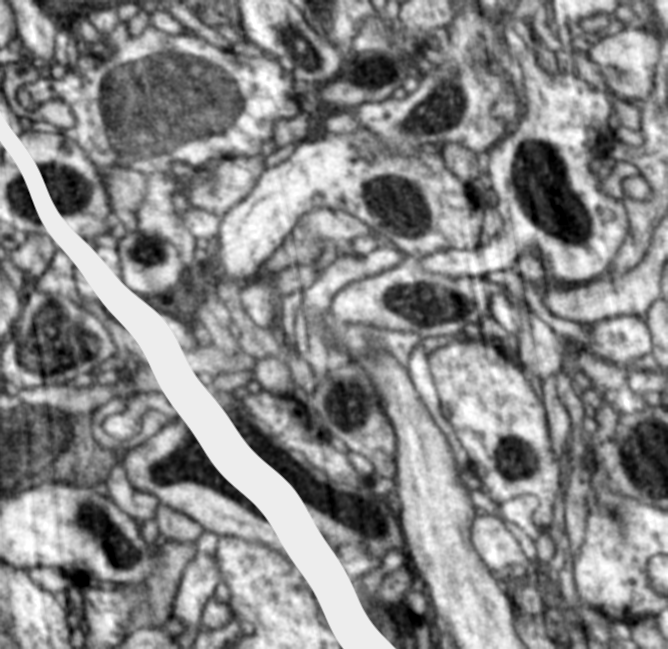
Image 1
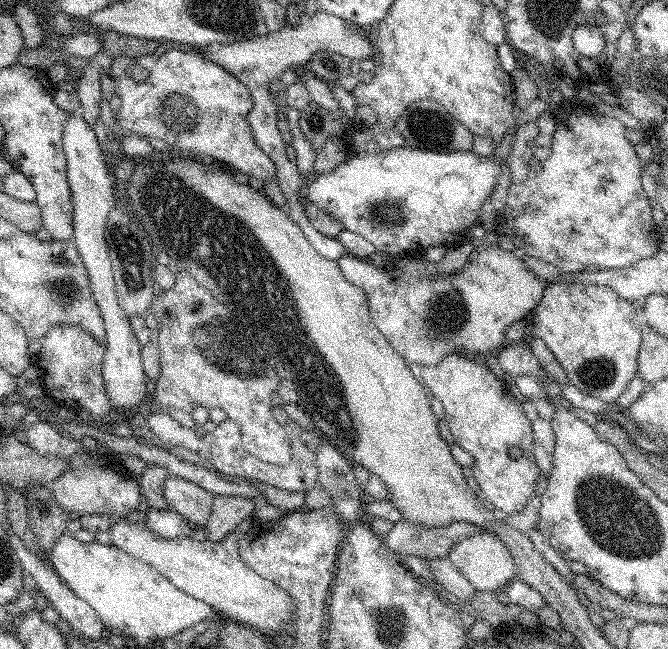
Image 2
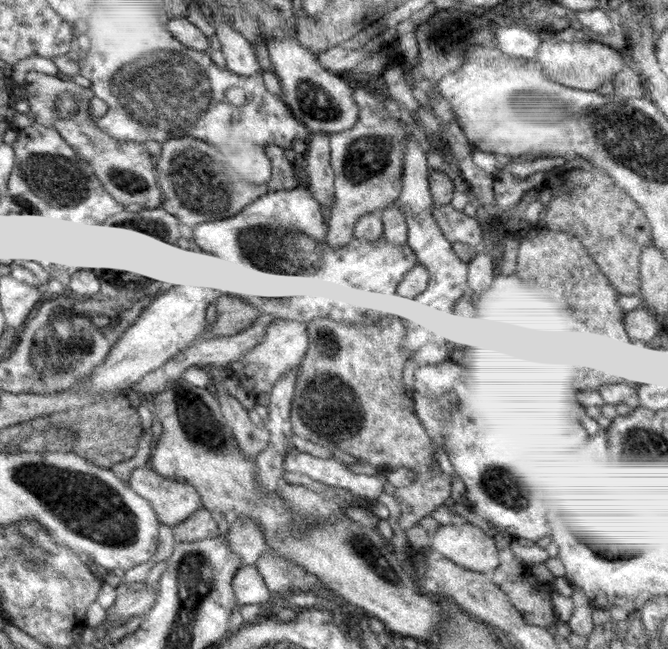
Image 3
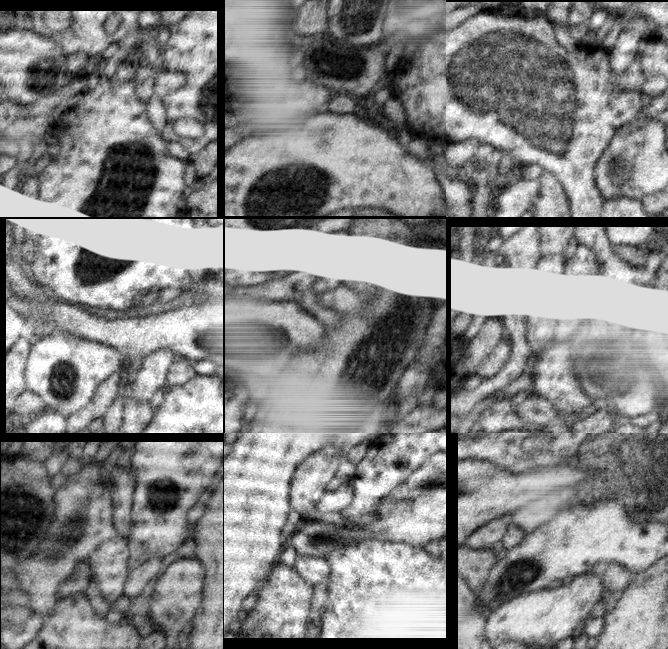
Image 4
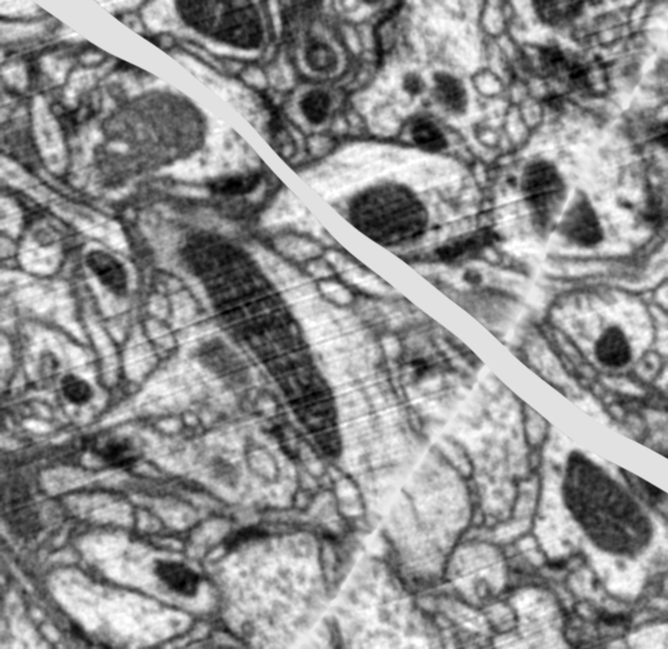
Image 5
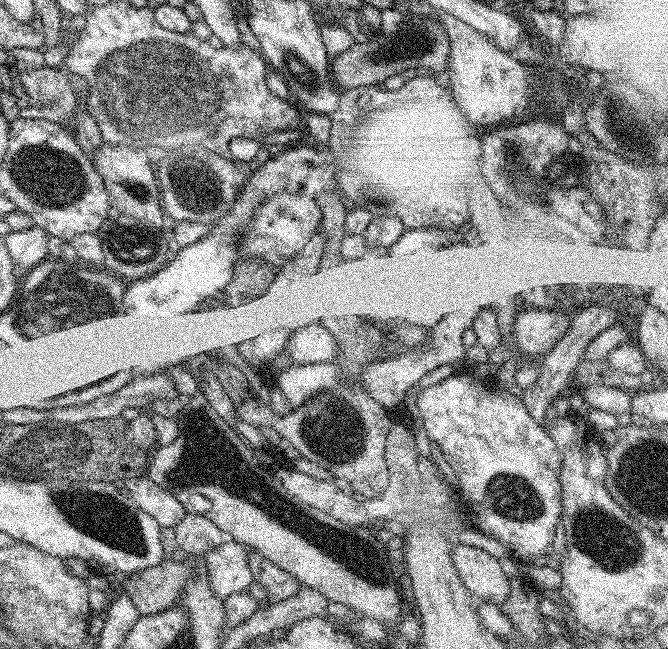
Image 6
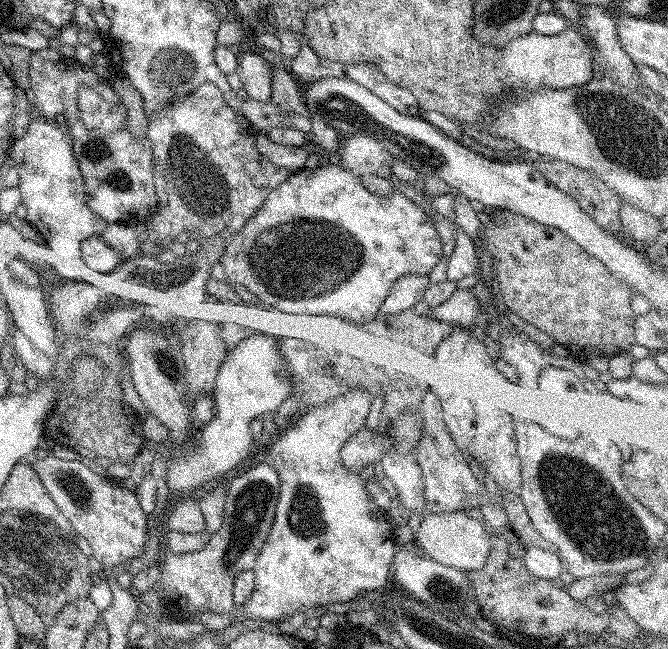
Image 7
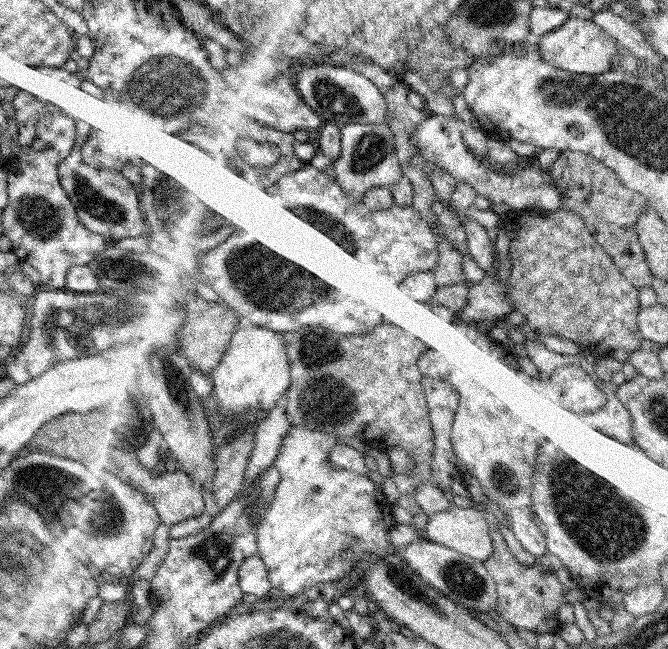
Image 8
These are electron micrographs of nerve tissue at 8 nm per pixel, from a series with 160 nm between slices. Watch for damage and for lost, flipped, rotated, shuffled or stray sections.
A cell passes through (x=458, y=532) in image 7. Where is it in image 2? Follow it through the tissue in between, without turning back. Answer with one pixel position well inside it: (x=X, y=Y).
(x=483, y=558)

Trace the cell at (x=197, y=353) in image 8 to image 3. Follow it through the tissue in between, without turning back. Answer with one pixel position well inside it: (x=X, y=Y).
(x=235, y=315)

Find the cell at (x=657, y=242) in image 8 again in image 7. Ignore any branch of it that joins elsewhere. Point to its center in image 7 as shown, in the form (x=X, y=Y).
(x=639, y=229)

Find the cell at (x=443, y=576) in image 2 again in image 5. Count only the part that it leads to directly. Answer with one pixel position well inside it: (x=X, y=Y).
(x=473, y=621)

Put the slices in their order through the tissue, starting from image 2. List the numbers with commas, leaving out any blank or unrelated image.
2, 5, 4, 1, 6, 3, 8, 7

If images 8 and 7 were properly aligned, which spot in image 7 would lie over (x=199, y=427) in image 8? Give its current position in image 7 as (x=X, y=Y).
(x=200, y=435)

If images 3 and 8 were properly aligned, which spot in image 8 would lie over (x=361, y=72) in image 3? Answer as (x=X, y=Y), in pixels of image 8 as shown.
(x=371, y=59)

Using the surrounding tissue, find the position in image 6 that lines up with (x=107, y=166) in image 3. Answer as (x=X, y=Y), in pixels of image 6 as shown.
(x=101, y=163)

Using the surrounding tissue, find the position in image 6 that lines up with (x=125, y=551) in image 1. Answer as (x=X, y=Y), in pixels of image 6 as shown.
(x=142, y=547)

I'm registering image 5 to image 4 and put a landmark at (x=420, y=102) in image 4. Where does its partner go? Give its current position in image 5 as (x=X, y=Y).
(x=245, y=152)

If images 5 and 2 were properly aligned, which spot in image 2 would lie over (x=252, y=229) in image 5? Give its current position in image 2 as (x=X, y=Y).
(x=262, y=214)

